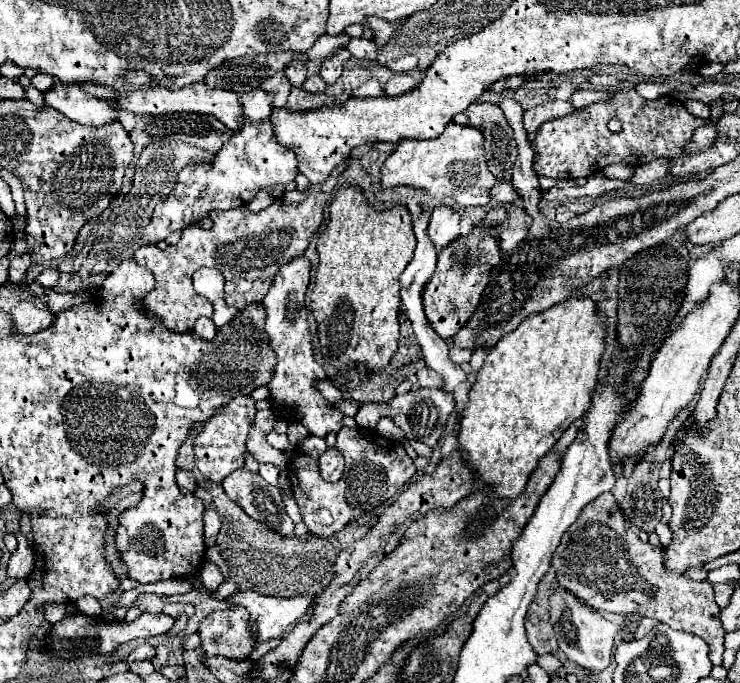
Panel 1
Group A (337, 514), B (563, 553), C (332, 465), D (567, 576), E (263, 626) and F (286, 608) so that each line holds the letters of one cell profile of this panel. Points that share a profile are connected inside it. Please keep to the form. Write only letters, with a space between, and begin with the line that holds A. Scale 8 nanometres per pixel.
A
B D
C
E F

